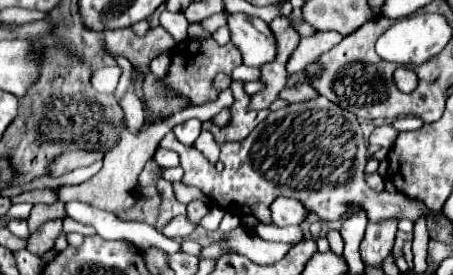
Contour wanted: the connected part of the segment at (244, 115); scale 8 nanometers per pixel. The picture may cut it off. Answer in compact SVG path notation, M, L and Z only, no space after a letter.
M233 80L231 82L231 92L233 92L233 106L231 110L231 126L215 126L211 120L203 122L205 130L211 130L215 134L215 140L221 142L239 142L243 140L265 116L267 112L253 112L249 108L249 94L243 90L243 82Z

